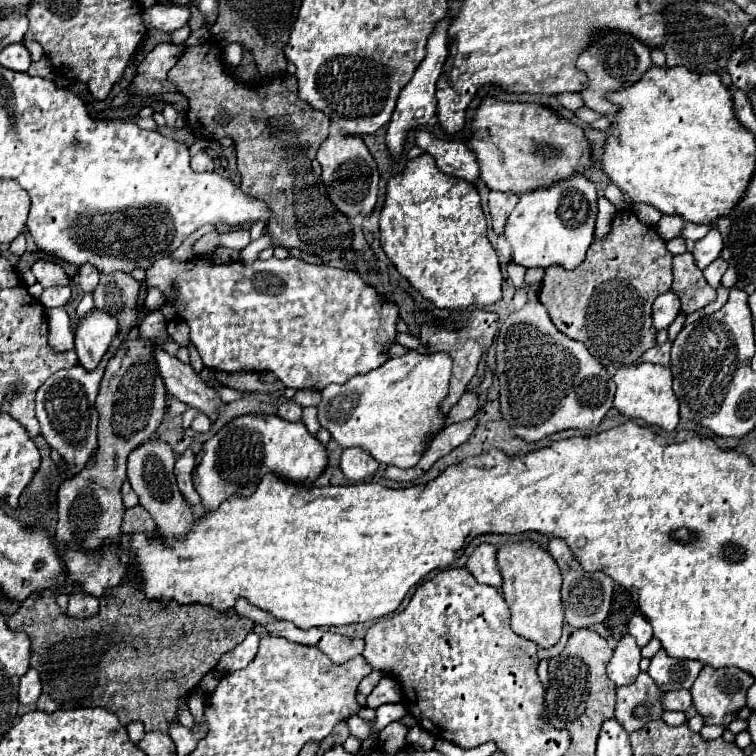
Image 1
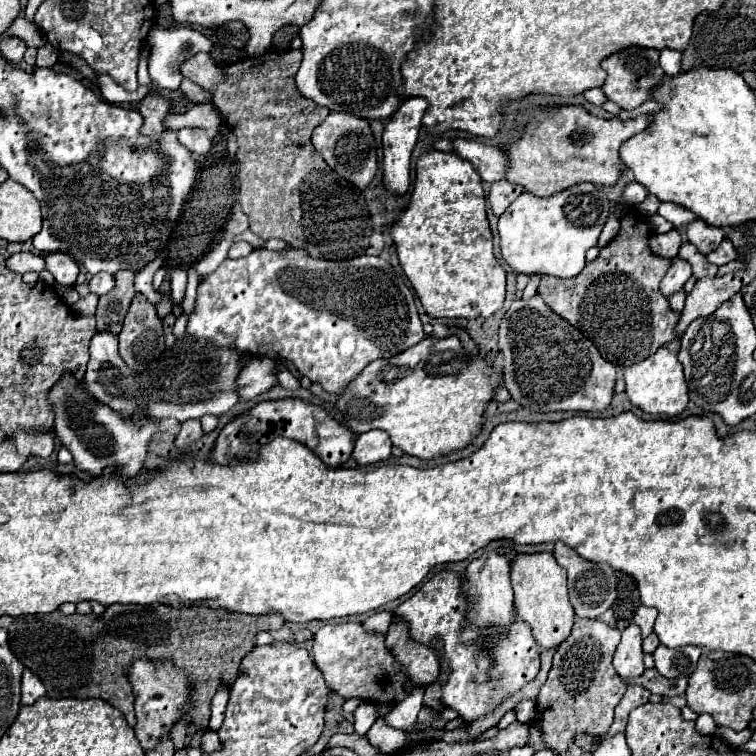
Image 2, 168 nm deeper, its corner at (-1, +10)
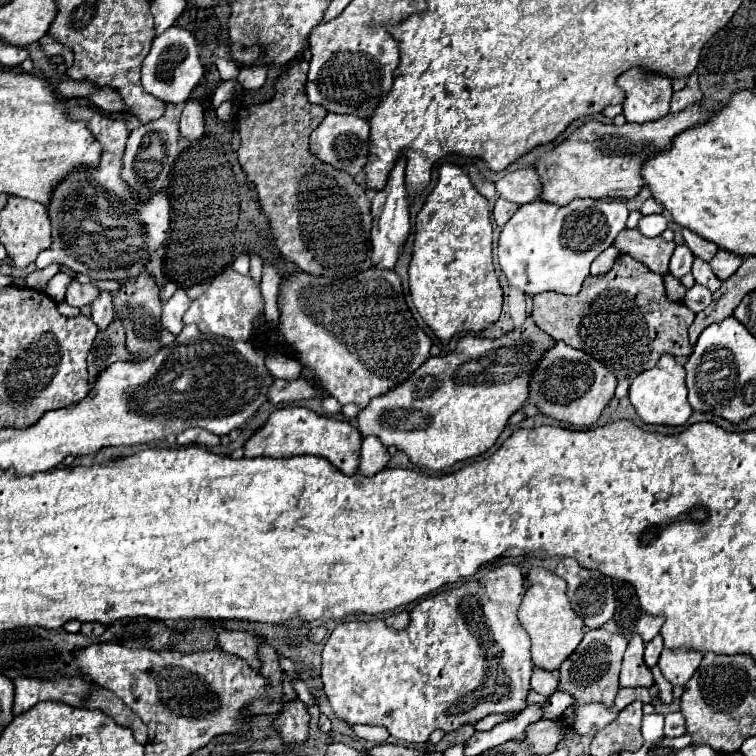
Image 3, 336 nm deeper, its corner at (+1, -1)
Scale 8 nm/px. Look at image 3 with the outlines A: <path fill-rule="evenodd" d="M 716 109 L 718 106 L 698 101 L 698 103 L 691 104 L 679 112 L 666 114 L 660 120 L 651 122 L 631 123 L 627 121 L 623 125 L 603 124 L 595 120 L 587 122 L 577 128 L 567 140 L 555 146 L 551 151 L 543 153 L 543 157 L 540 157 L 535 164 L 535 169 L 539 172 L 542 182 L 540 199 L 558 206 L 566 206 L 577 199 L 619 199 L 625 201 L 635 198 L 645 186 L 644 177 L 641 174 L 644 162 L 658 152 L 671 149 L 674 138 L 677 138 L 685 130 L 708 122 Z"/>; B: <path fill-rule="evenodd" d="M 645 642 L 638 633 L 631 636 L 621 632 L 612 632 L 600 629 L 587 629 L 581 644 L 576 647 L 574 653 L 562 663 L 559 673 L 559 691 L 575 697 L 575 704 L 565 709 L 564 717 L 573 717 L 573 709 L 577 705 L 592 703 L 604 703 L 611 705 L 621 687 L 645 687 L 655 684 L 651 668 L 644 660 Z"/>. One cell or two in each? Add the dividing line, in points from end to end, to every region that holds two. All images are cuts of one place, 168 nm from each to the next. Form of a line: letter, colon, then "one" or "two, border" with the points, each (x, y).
A: one
B: two, border (630, 636), (618, 674), (618, 684), (620, 687)

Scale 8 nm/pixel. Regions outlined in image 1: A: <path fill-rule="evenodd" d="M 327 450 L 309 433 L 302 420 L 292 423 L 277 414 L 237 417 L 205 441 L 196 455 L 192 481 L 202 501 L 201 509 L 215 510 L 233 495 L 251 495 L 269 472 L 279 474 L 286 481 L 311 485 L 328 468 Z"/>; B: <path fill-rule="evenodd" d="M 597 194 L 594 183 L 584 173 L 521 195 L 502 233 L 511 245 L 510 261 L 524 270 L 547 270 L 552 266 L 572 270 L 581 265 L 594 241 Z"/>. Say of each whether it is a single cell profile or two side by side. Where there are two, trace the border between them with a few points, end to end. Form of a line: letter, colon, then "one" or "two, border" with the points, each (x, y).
A: one
B: one

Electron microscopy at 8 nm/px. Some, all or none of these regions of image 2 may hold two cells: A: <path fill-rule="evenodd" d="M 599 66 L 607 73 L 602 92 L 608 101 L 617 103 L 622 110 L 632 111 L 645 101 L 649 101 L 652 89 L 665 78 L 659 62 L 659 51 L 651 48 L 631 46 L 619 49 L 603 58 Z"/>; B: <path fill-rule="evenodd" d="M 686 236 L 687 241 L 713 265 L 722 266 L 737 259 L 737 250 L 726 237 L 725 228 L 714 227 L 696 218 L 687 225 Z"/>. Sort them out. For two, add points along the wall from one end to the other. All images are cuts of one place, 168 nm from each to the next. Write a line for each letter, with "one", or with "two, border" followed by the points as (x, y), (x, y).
A: one
B: two, border (726, 237), (718, 246), (704, 255)

